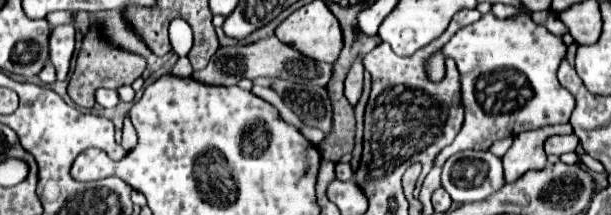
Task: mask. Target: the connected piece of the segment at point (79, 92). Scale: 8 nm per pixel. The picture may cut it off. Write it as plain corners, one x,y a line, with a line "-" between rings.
91,30
89,36
83,40
81,54
77,58
77,68
73,72
73,78
69,80
69,96
77,106
93,106
95,104
95,90
99,88
111,88
117,90
125,84
133,84
135,78
139,78
145,71
147,63
140,56
133,56
125,50
111,48
99,34
99,30

